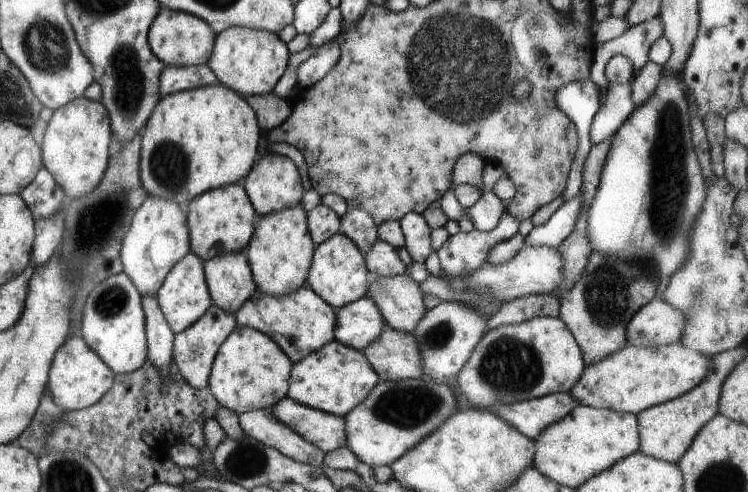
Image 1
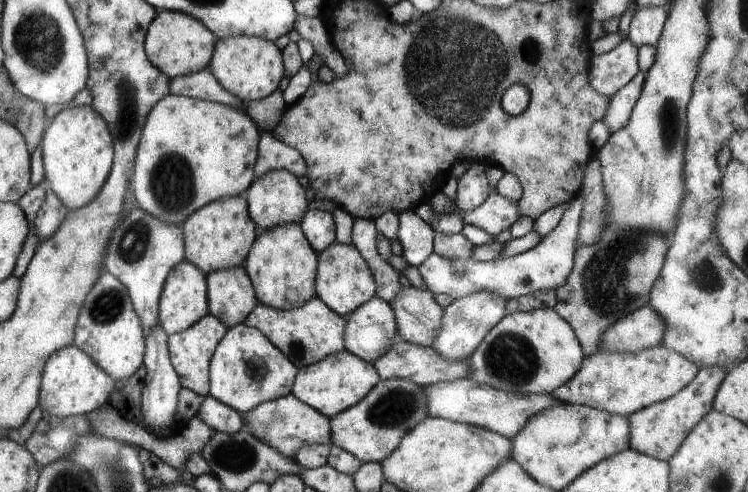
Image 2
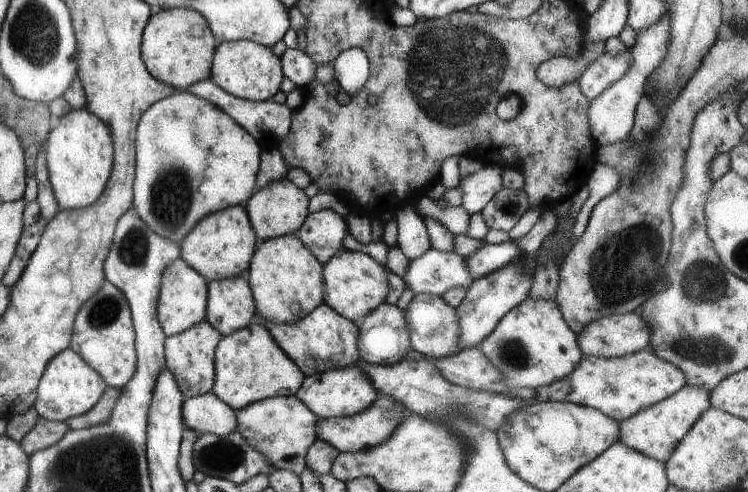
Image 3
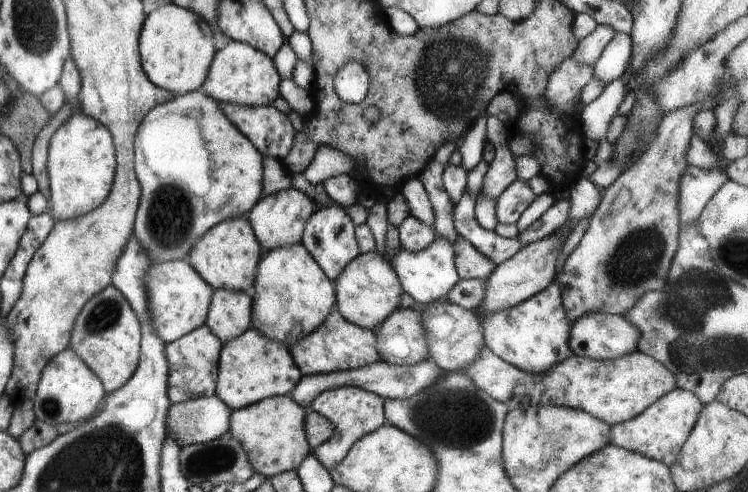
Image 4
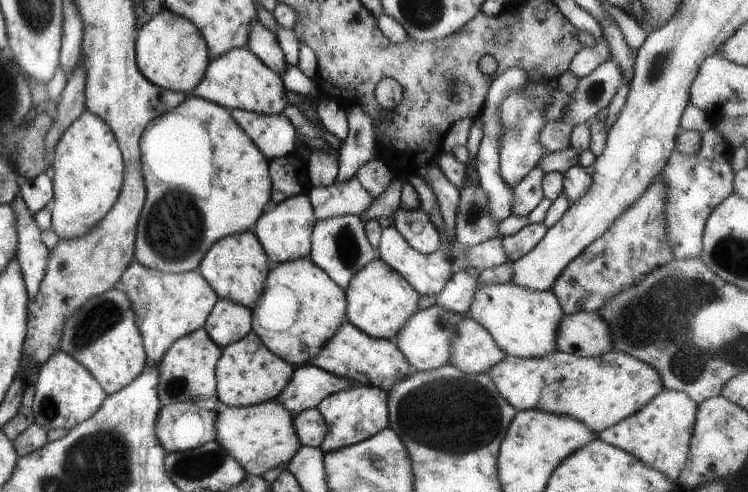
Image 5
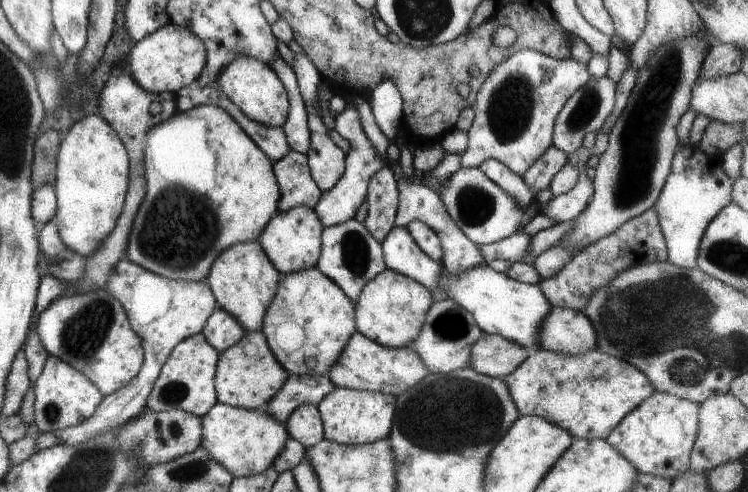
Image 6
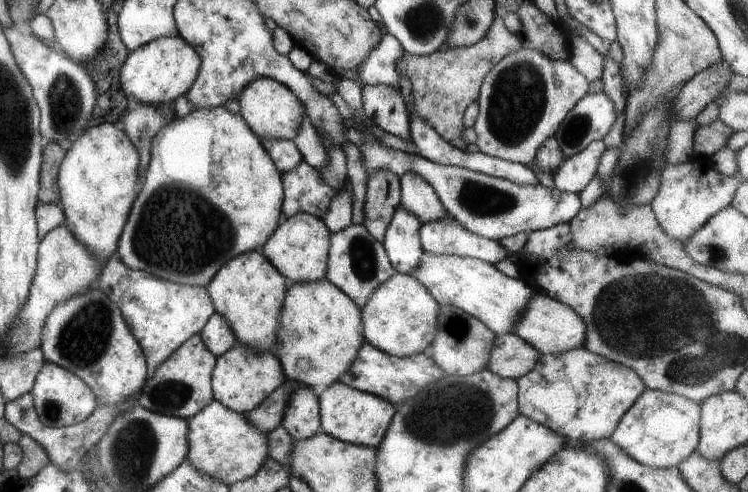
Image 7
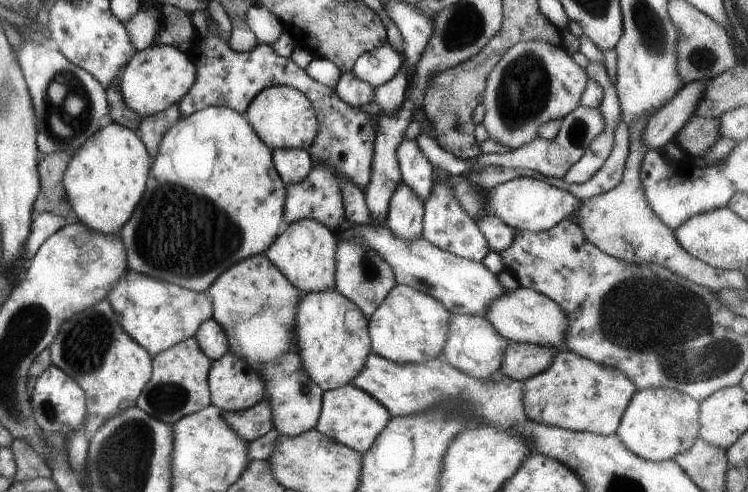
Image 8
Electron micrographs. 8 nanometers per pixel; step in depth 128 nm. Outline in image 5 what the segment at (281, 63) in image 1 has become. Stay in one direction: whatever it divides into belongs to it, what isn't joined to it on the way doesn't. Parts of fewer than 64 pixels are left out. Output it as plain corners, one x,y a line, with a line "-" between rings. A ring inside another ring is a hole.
232,48
219,58
210,59
203,78
186,96
198,96
228,109
241,109
255,114
281,114
287,106
286,88
281,77
265,66
248,48

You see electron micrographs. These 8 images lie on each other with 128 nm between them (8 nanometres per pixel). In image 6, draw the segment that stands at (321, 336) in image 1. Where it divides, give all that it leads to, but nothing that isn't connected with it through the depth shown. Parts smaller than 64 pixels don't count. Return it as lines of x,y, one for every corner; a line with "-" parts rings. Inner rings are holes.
355,331
349,336
341,354
337,356
337,362
333,362
328,377
336,387
375,391
396,397
417,384
427,374
429,374
429,370
423,366
421,358
408,347
387,348
387,346
379,346

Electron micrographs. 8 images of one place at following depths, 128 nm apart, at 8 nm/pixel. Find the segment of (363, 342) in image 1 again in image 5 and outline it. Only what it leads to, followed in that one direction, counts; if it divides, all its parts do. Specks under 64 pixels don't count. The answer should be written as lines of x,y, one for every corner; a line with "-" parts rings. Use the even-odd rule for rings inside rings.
437,304
417,309
415,314
405,320
393,341
412,370
428,371
445,366
449,362
449,342
453,336
457,336
457,324
463,317
463,313
449,312
447,308
441,308

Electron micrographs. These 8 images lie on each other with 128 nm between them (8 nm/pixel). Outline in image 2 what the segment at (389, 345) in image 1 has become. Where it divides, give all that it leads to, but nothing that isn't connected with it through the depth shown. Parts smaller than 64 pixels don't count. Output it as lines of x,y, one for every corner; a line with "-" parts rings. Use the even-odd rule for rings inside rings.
397,338
389,346
389,350
386,350
385,354
379,356
377,360
373,360
372,365
380,379
409,379
419,386
425,386
425,384
437,381
451,382
457,379
467,379
467,374
469,374
467,358
459,360
459,362
447,362
431,347
415,346
414,344
409,344
409,342
402,341
400,338

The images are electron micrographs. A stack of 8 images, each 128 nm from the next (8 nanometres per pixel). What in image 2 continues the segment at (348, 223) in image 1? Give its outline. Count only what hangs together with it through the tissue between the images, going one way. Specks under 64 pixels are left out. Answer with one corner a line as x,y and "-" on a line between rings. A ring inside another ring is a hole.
365,218
353,219
351,243
365,259
365,264
369,266
369,270
373,274
377,290
375,295
390,303
399,289
399,273
377,254
375,242
377,242
377,231
374,221

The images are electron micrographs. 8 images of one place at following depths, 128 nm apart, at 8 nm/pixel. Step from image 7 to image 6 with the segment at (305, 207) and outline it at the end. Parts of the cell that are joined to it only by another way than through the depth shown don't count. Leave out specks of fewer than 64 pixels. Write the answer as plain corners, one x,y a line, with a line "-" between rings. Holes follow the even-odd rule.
289,149
285,156
271,163
271,168
279,188
277,211
285,212
293,206
310,209
317,206
321,190
311,178
306,156

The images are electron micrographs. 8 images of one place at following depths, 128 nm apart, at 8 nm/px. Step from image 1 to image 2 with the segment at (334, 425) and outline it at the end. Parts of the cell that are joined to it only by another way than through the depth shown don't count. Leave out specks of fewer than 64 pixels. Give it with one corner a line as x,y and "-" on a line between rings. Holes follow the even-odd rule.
291,393
288,395
261,402
257,406
253,406
251,410
247,410
245,413
241,413
241,420
244,427
249,434
252,434
257,440
261,440
263,444
277,450
281,456
285,458
291,458
297,466
300,466
297,461
295,461
295,450
297,450
303,444
308,444
312,446
330,446
331,445
331,432
329,432
329,417
323,416
320,412
317,412
314,408
299,402

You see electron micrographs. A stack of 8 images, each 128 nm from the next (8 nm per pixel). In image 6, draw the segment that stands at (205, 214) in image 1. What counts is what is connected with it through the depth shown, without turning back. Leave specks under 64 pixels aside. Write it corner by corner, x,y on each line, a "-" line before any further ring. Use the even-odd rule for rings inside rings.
257,241
237,242
217,254
204,282
213,293
217,306
231,314
246,333
261,330
265,308
275,294
280,277

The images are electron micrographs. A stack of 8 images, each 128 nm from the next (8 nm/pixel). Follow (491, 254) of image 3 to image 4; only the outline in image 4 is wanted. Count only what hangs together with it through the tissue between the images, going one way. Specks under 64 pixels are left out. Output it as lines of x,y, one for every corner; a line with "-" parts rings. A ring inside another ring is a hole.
458,235
452,246
457,275
460,279
485,279
496,265
478,251
469,242

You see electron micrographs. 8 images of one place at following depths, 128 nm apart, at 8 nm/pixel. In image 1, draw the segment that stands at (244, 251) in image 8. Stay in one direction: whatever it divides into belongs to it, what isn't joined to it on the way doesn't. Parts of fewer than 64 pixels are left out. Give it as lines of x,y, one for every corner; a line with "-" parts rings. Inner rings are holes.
219,82
160,97
141,132
138,162
141,186
146,196
151,194
157,198
173,200
183,212
187,212
189,202
199,194
219,186
239,183
245,178
255,161
261,134
255,111
251,110
244,97

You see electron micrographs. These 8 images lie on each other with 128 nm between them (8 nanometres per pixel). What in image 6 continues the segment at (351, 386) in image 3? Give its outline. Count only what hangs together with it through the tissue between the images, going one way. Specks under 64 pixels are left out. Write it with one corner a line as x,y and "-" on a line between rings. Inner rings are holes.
335,387
319,400
316,409
323,425
323,438
343,445
367,444
389,434
395,412
395,397
375,391

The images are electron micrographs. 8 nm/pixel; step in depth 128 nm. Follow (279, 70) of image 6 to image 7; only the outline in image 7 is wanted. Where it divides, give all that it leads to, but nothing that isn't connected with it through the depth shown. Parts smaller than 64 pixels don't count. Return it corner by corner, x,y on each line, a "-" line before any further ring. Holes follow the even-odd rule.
305,106
301,108
301,122
299,122
299,128
297,128
292,141
297,146
297,150
303,156
307,166
319,170
327,164
325,148
323,148
317,132
315,132
315,126
309,122

